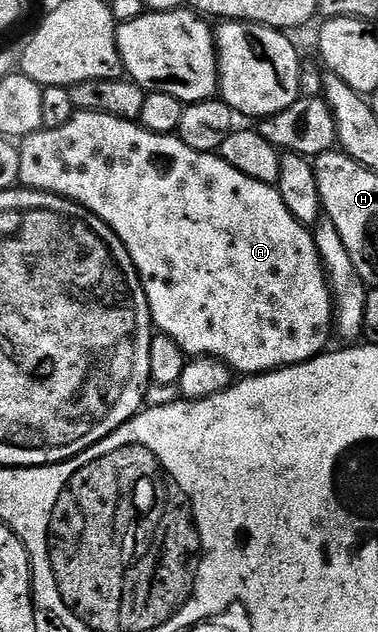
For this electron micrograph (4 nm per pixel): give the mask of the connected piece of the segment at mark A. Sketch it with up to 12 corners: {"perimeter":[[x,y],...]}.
{"perimeter":[[79,112],[21,187],[130,252],[152,325],[240,376],[334,334],[313,231],[219,153]]}

